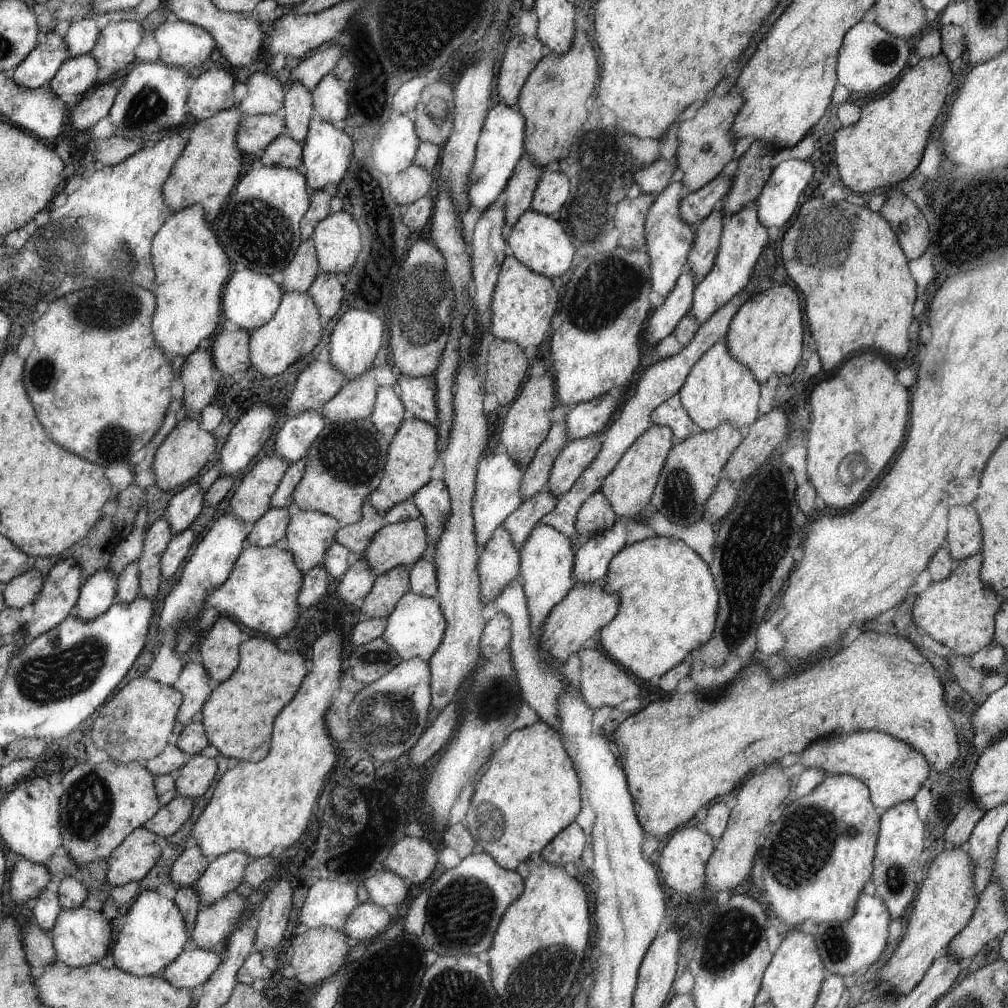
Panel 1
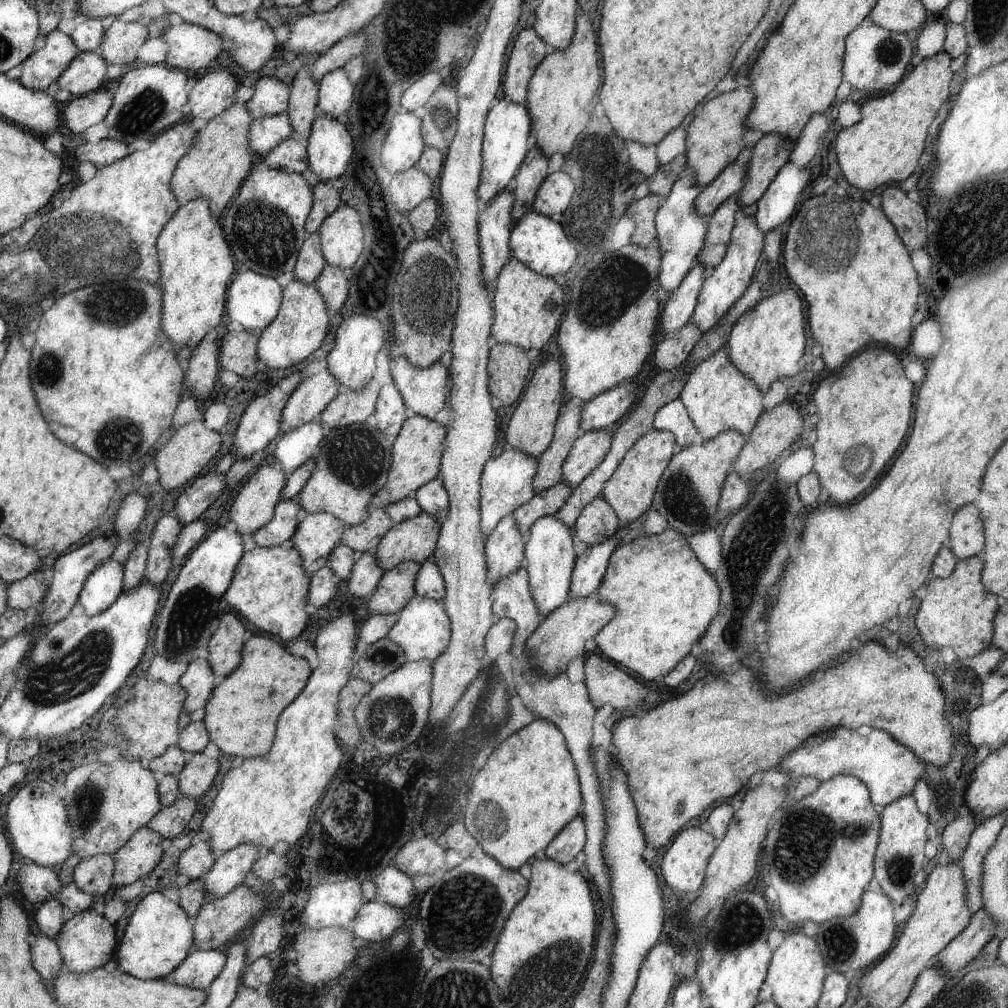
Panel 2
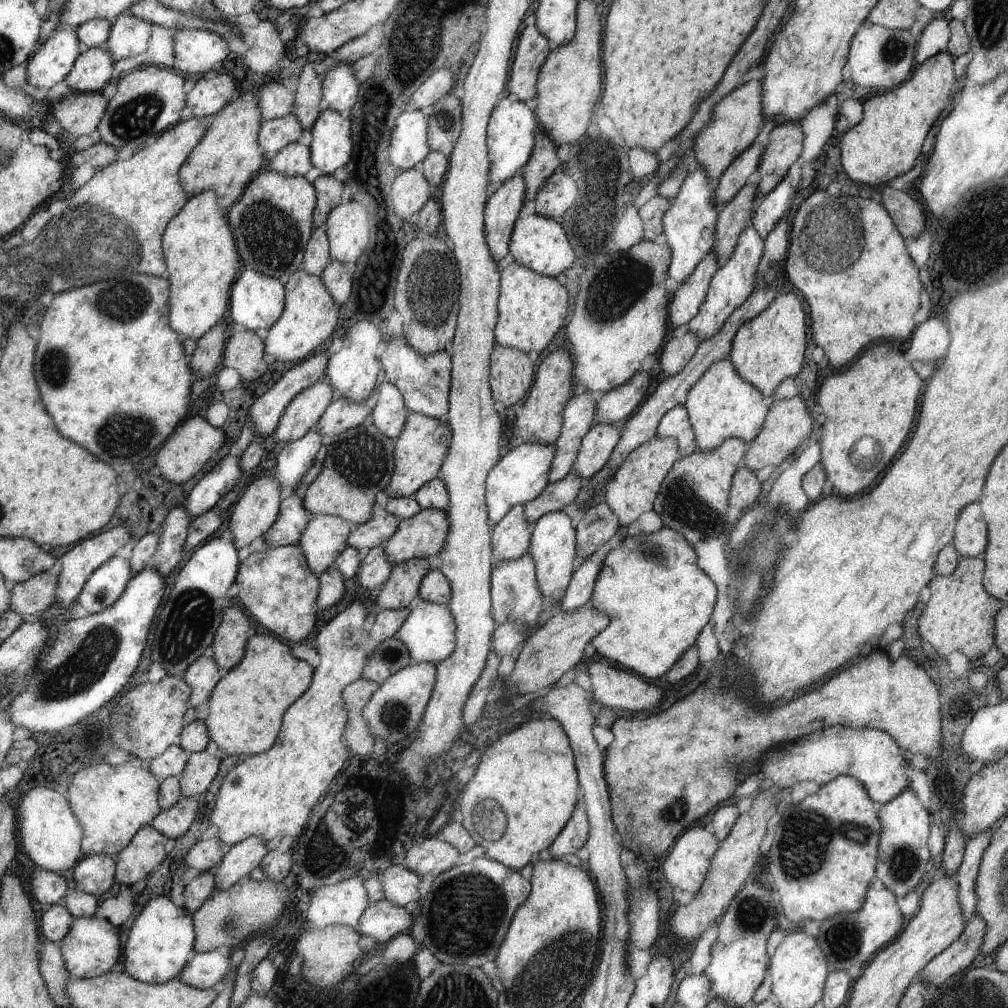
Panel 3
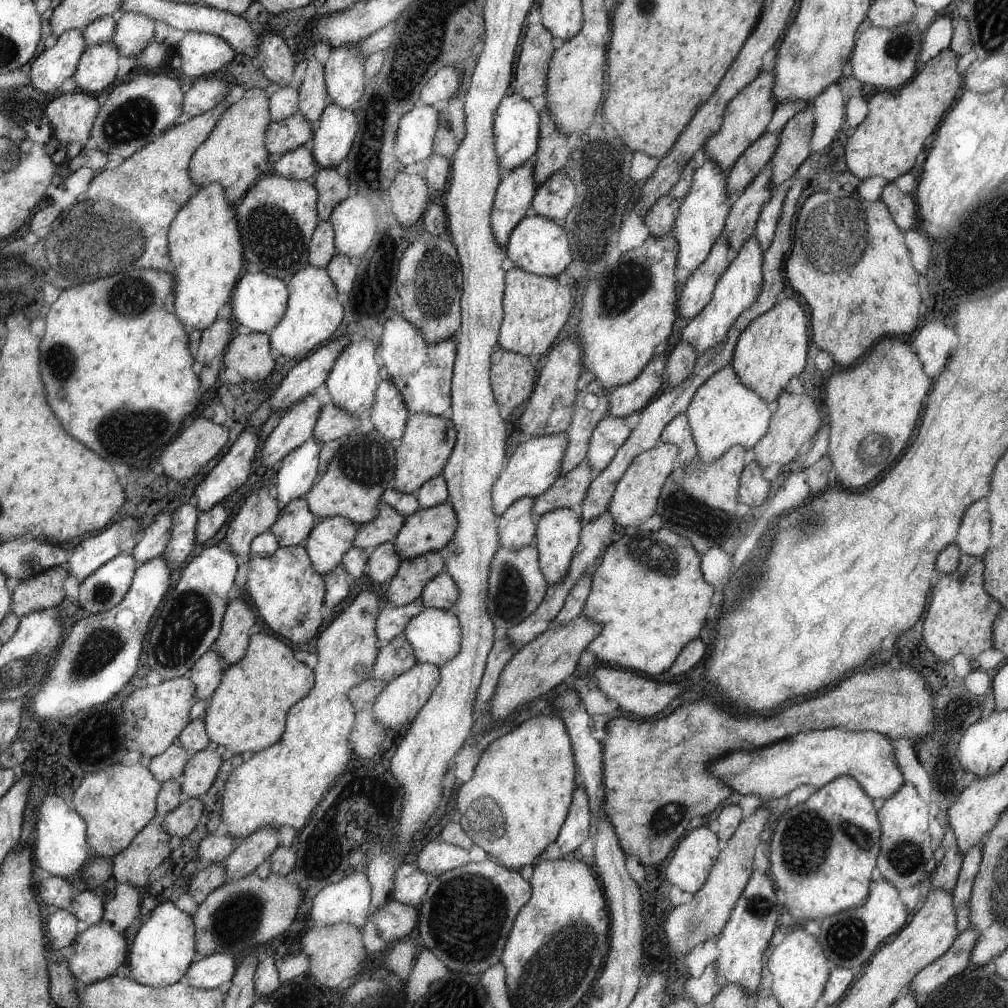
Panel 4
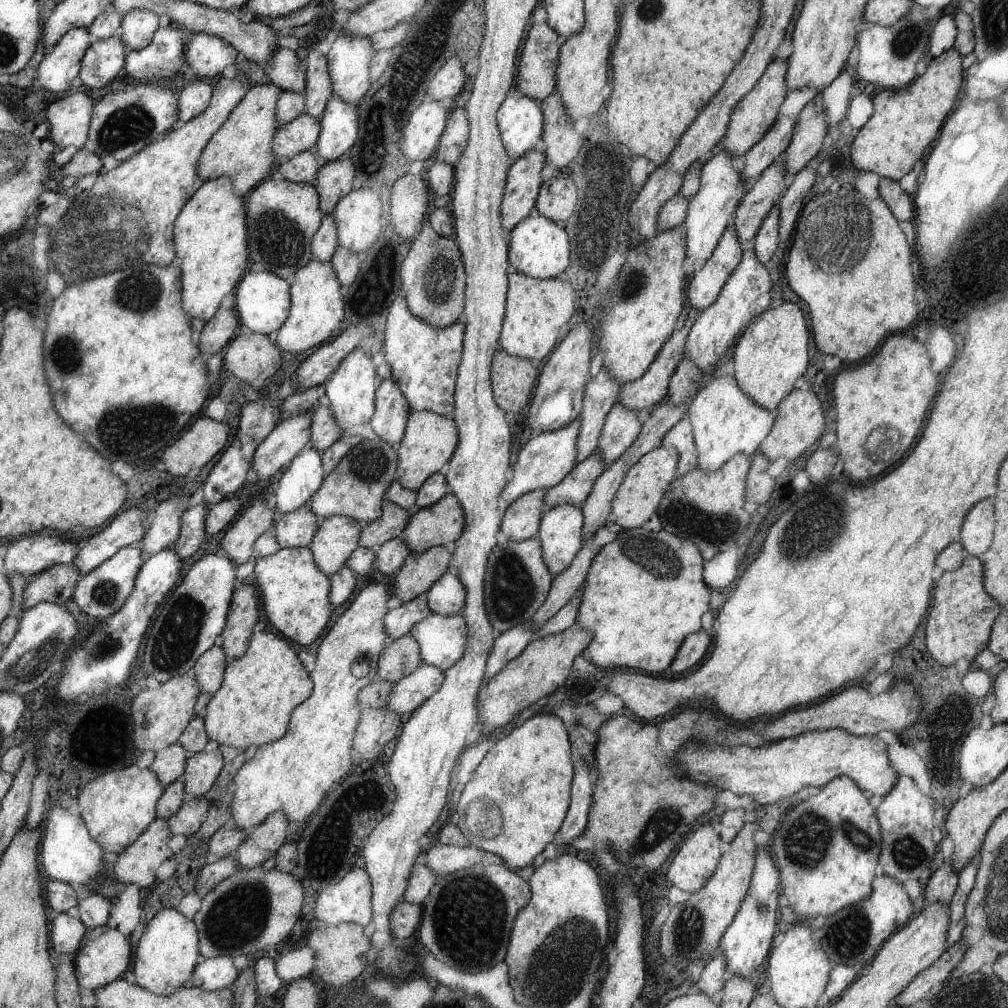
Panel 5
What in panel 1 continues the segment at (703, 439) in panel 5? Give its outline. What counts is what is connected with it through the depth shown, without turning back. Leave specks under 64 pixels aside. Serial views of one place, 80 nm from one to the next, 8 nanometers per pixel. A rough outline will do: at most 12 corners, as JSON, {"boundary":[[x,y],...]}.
{"boundary":[[726,341],[678,393],[700,431],[758,418],[760,382]]}

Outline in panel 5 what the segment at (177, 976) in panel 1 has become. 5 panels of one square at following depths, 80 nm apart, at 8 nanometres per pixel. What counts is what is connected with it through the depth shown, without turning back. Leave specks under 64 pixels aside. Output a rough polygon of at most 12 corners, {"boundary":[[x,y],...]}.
{"boundary":[[227,956],[205,958],[190,986],[214,992],[239,977]]}

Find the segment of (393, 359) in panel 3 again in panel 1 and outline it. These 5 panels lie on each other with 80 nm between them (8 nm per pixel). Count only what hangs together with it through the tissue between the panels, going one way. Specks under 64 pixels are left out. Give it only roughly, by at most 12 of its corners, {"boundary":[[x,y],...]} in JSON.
{"boundary":[[397,371],[407,417],[438,427],[434,374]]}

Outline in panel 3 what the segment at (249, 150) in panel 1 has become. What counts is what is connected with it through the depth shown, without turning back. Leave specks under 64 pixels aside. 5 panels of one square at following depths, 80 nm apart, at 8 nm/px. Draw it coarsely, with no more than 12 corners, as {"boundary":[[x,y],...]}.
{"boundary":[[294,112],[264,120],[259,142],[266,162],[300,140]]}

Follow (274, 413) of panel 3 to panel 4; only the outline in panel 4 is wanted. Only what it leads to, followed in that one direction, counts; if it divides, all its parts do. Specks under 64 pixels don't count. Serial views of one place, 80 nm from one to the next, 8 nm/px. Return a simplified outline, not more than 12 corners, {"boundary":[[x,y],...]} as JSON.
{"boundary":[[348,337],[320,346],[272,392],[272,412],[324,384]]}

